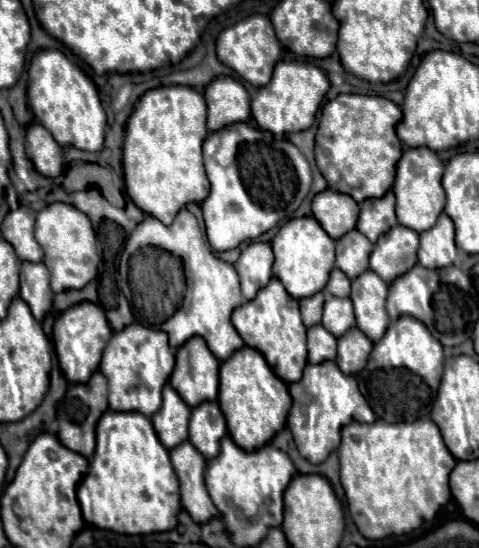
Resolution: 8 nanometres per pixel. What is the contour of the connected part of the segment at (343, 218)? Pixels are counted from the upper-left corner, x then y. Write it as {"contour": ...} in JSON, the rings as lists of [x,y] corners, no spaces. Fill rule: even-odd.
{"contour":[[[327,188],[313,198],[311,208],[313,208],[313,216],[319,220],[323,230],[333,240],[339,240],[341,236],[351,232],[357,224],[359,206],[347,194]]]}

